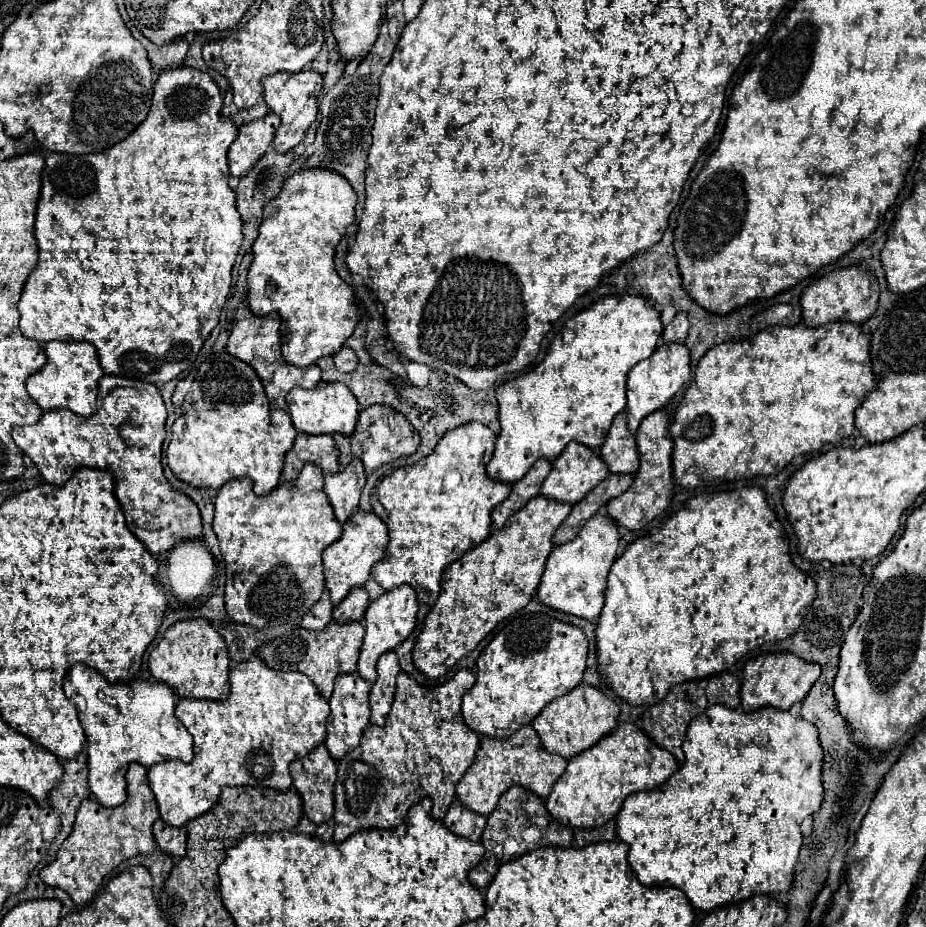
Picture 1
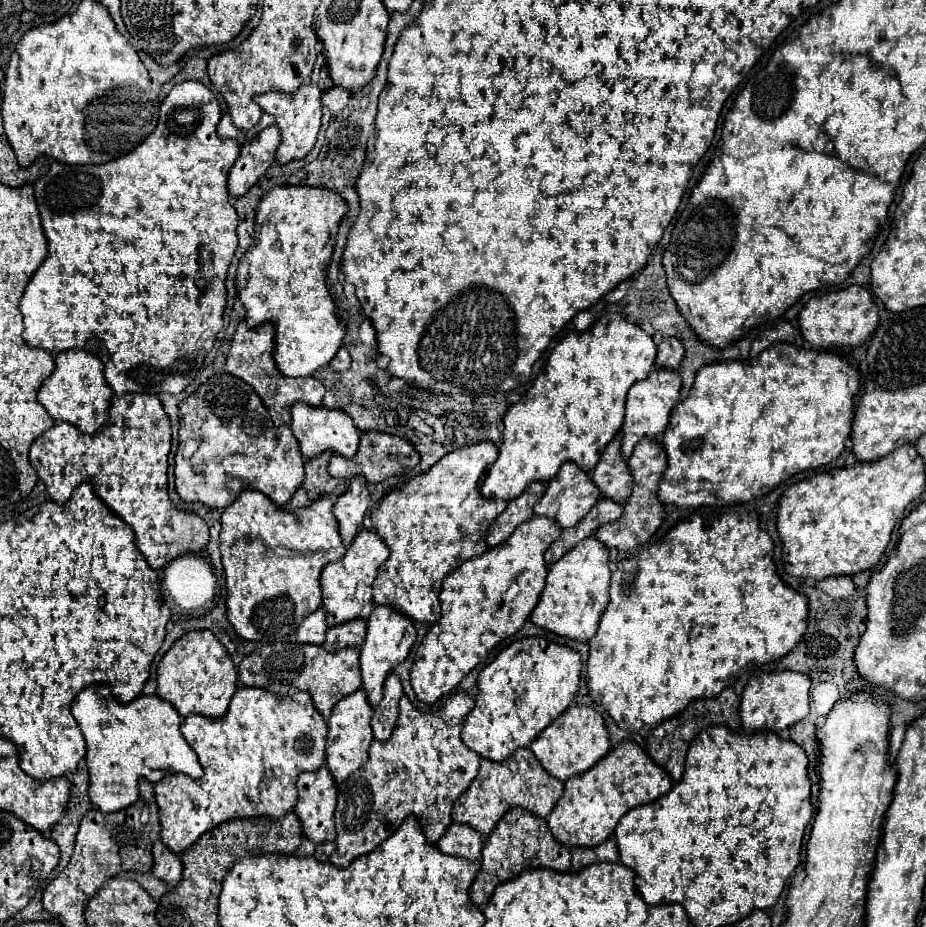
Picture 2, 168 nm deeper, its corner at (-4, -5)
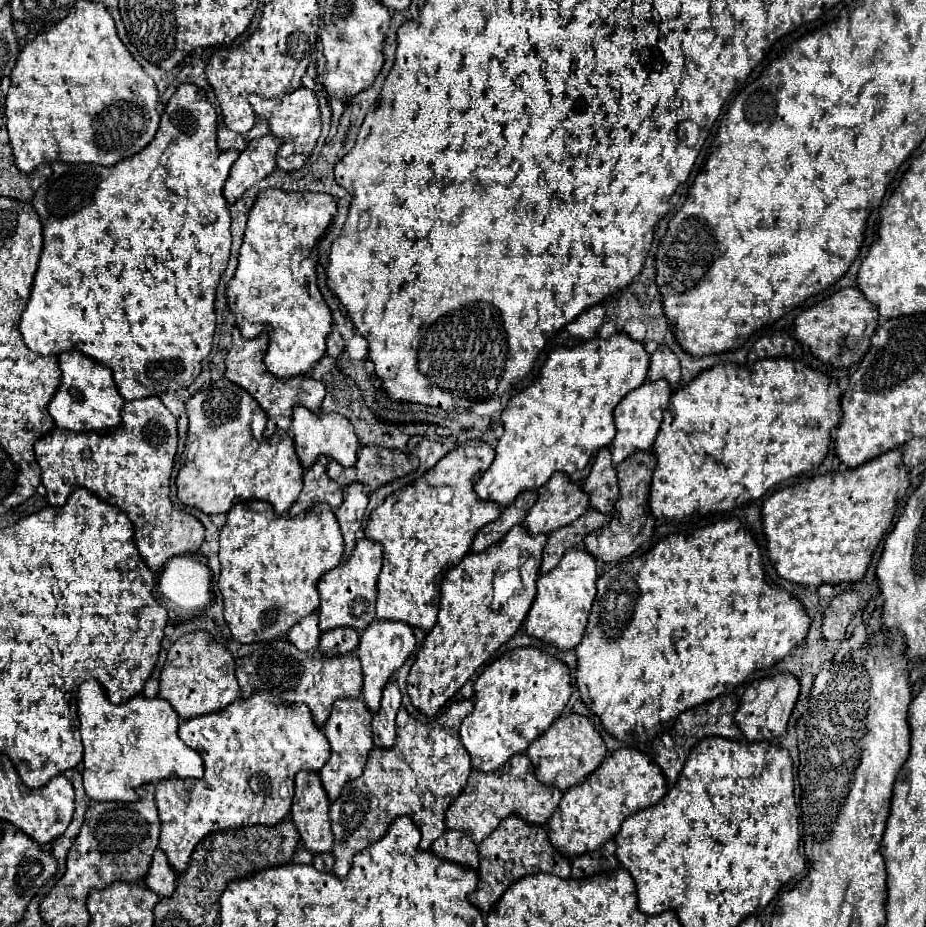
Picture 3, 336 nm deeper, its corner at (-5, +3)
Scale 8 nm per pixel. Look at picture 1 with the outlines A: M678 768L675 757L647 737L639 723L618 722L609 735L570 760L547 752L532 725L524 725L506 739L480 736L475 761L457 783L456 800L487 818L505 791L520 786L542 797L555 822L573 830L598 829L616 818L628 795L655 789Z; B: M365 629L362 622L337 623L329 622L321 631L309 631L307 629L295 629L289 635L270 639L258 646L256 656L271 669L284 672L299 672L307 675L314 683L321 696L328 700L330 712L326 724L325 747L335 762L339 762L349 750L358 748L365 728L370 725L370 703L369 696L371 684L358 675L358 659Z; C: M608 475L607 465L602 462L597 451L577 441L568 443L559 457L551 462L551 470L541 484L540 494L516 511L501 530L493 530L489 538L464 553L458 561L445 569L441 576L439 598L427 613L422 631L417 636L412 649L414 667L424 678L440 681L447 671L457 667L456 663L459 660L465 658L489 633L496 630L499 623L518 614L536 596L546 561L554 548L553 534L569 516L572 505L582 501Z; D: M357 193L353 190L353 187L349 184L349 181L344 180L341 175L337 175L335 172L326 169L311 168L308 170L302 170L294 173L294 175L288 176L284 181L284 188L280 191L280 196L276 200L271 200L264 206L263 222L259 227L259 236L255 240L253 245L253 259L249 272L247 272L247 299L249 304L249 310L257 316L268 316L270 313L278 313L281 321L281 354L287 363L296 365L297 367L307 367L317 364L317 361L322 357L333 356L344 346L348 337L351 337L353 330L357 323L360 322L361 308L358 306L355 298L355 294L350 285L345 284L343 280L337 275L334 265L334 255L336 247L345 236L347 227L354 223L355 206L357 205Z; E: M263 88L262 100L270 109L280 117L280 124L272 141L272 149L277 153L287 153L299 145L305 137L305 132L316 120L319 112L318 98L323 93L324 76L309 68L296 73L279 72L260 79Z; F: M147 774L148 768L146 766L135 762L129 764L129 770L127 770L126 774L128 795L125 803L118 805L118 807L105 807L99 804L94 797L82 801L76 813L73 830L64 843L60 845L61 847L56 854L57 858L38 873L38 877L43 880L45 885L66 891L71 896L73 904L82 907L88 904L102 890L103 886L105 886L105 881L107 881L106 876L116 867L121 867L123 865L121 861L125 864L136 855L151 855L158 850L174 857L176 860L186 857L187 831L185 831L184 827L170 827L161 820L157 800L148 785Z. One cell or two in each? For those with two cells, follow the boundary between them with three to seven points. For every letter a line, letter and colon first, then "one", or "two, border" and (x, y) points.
A: two, border (568, 760), (564, 771), (552, 785), (546, 800)
B: two, border (357, 673), (341, 673), (338, 675), (333, 681), (329, 699)
C: two, border (540, 494), (546, 498), (568, 503), (571, 506)
D: one
E: one
F: two, border (159, 817), (152, 824), (151, 828), (152, 836), (158, 849)

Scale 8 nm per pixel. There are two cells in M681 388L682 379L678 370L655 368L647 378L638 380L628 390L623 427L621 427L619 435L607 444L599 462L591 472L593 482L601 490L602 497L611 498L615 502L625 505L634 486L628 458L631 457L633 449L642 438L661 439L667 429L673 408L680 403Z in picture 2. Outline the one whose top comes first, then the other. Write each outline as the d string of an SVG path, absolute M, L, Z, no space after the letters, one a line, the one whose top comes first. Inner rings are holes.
M655 368L643 380L638 380L626 396L626 409L624 414L621 435L621 451L623 458L631 457L633 449L642 438L661 439L667 429L670 414L676 404L680 403L680 390L682 388L681 374L671 368Z
M621 435L607 444L599 462L592 470L593 482L601 490L602 497L611 498L625 505L633 491L633 475L628 459L623 458Z

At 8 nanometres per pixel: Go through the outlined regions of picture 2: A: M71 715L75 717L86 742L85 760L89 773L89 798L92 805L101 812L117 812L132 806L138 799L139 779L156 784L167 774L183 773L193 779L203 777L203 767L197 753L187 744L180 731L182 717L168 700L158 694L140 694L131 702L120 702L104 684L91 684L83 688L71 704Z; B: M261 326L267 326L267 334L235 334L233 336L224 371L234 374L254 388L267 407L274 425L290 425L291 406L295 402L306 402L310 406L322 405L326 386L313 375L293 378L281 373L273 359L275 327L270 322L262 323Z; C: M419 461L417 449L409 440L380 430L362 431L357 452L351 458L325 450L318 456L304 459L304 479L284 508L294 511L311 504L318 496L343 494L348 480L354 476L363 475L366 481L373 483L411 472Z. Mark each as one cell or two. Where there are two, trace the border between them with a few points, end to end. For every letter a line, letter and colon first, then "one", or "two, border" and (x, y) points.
A: one
B: one
C: two, border (332, 453), (328, 459), (327, 470), (335, 477), (347, 481)

